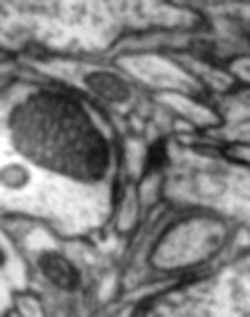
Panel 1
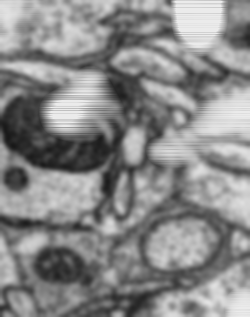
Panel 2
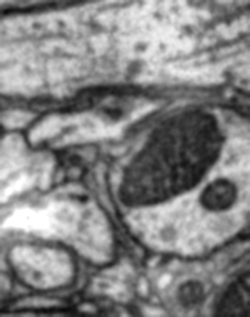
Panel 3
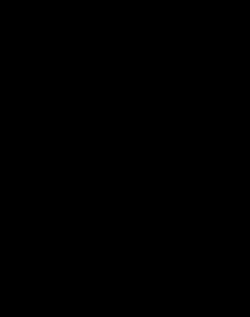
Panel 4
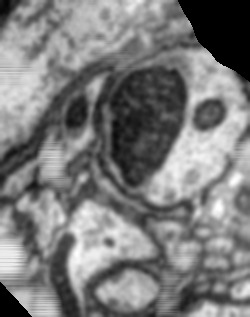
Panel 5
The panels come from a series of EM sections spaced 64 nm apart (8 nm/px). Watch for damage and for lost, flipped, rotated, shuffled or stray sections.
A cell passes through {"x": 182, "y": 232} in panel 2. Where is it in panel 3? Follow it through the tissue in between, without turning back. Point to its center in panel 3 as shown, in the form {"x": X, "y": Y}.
{"x": 45, "y": 267}

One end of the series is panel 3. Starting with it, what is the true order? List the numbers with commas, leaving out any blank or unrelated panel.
3, 5, 1, 2

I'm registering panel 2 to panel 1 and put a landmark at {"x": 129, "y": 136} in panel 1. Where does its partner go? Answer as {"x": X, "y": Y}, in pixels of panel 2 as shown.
{"x": 132, "y": 139}

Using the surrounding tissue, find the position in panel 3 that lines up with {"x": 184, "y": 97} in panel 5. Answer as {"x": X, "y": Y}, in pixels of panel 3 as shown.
{"x": 217, "y": 160}

